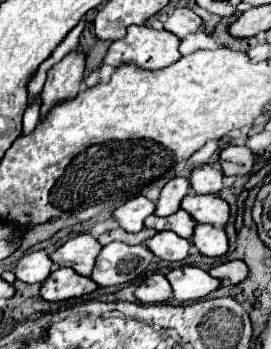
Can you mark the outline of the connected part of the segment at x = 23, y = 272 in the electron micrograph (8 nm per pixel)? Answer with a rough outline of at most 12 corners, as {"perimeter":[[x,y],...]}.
{"perimeter":[[47,250],[27,252],[17,278],[35,284],[51,274]]}

